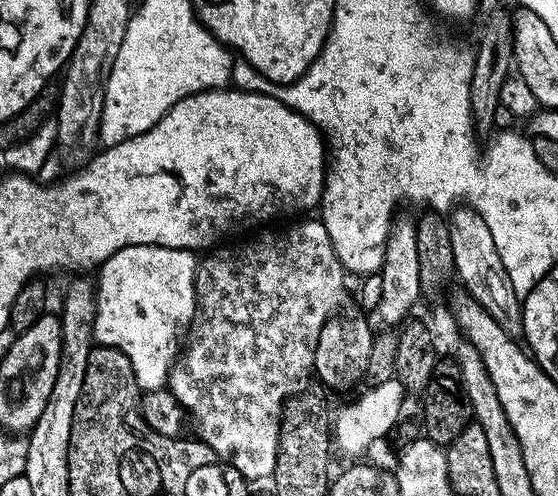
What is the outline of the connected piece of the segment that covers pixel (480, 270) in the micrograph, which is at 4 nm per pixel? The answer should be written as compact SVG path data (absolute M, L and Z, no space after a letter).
M471 208L453 209L446 221L450 228L450 248L454 248L455 277L468 289L465 290L467 297L476 301L506 333L519 335L522 330L522 299L514 292L510 276L506 276L506 268L502 264L502 256L498 256L498 248L494 248L494 236L490 236L490 228L486 228L482 216Z

